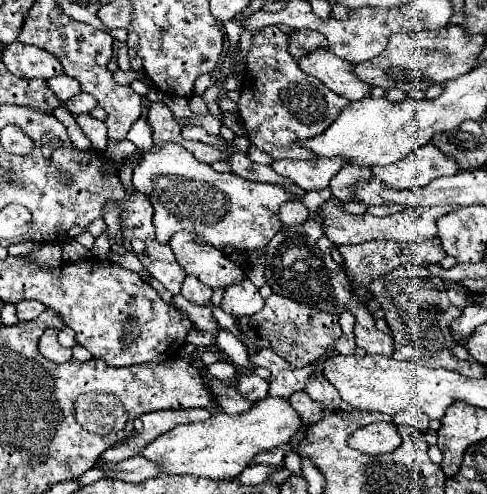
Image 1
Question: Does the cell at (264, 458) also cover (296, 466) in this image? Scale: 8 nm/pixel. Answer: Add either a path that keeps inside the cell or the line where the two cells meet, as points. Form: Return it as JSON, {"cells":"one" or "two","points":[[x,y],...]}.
{"cells":"two","points":[[283,467],[284,457],[286,457],[287,455],[287,449]]}

